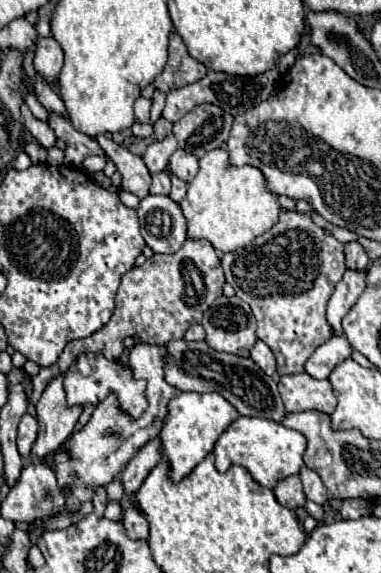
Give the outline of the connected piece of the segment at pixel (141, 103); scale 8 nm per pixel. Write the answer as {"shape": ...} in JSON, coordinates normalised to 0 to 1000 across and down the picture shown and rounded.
{"shape":[[[367,169],[367,173],[357,176],[357,183],[352,183],[357,211],[367,211],[367,215],[388,215],[388,211],[394,211],[394,187],[399,187],[399,176]]]}

